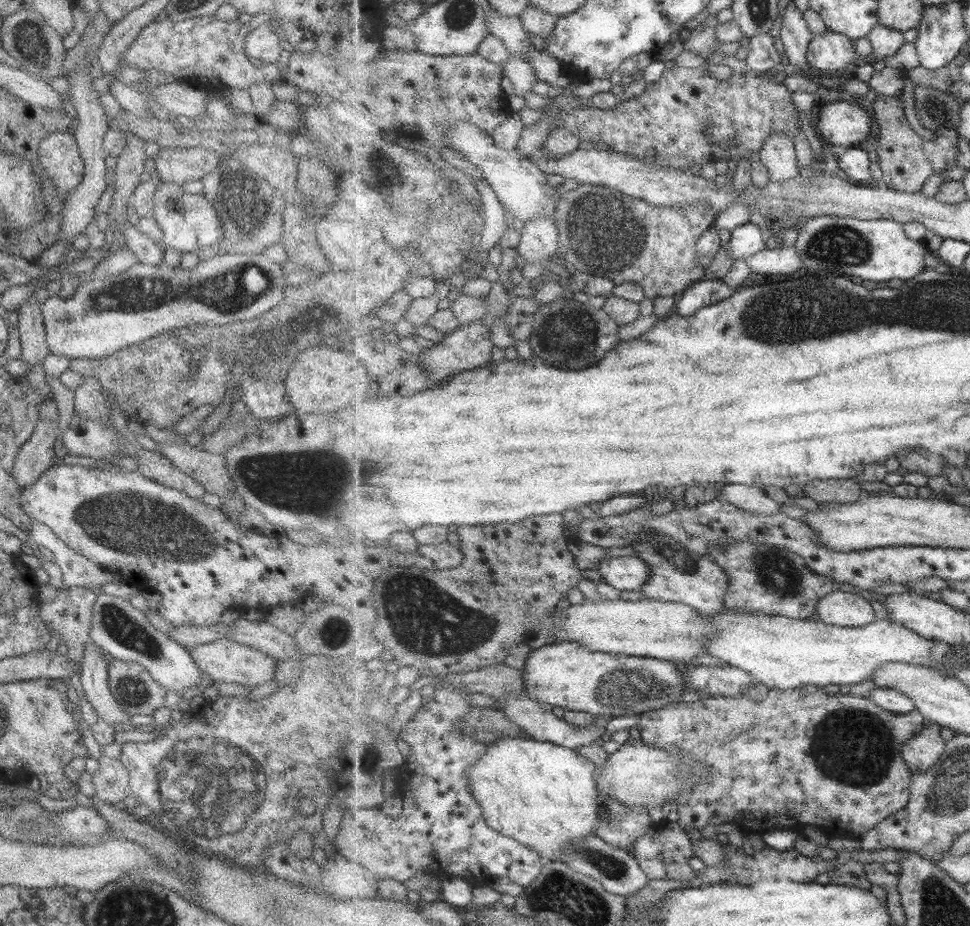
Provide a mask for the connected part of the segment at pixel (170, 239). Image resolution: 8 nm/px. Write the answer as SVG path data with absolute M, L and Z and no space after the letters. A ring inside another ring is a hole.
M166 182L157 184L151 198L151 216L162 230L161 241L166 247L171 247L181 253L194 252L209 246L216 254L223 253L219 250L220 242L224 238L222 220L215 207L202 196L202 194L187 194L179 186L167 185Z

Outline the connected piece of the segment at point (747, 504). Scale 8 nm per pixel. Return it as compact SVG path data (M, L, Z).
M730 484L720 489L720 498L739 508L771 516L779 513L779 503L756 486Z

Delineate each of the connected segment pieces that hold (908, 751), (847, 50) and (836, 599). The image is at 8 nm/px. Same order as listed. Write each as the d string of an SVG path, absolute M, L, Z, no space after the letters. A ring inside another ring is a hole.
M931 722L920 733L906 740L902 753L910 769L917 775L919 771L931 769L945 748L946 741L941 736L941 726Z
M829 30L818 35L814 34L812 40L807 54L807 61L818 70L824 70L827 73L841 71L845 73L846 70L849 70L850 65L856 66L861 60L852 38L849 38L846 34Z
M846 587L836 589L827 598L823 598L817 613L823 622L851 628L867 626L877 620L870 602Z

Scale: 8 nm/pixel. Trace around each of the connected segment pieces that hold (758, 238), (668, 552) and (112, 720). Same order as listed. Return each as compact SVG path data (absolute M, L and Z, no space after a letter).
M749 221L731 232L729 247L728 254L734 261L746 259L748 256L753 256L767 249L765 232Z
M643 532L630 544L638 558L649 567L649 580L641 587L644 599L675 602L695 608L699 615L714 617L726 610L731 578L708 556L686 550L675 538Z
M86 642L80 664L79 682L90 707L99 719L111 727L127 723L130 715L125 714L115 702L108 687L108 662L101 656L101 649L92 642Z

